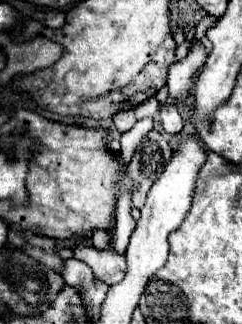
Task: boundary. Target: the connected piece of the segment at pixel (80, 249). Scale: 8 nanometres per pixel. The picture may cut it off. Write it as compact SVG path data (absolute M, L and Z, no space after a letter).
M76 245L74 255L76 255L76 259L90 265L98 279L102 279L110 285L122 281L122 277L126 273L126 261L112 249L112 245L108 245L108 249L104 249L104 251L94 249L92 245Z

